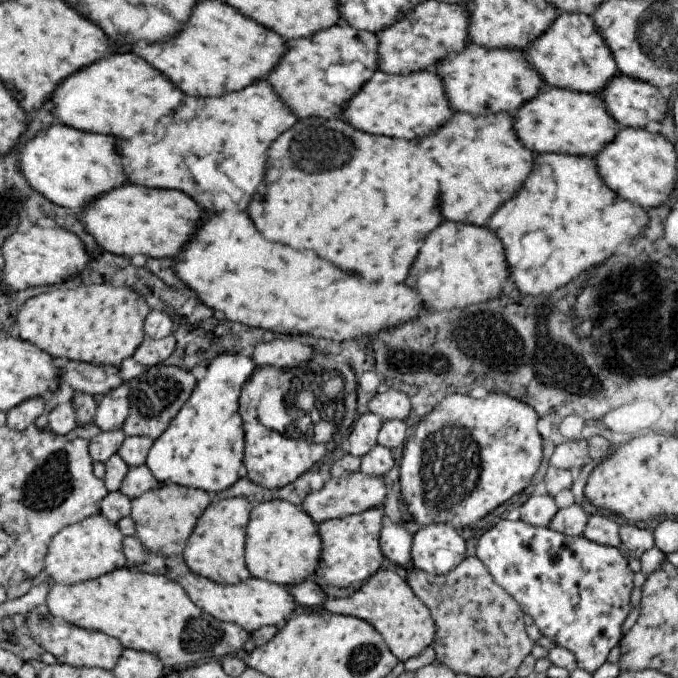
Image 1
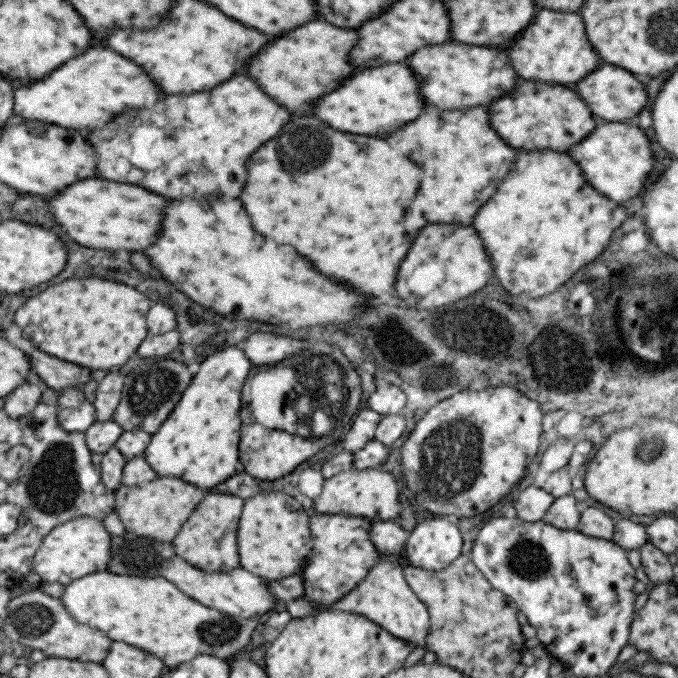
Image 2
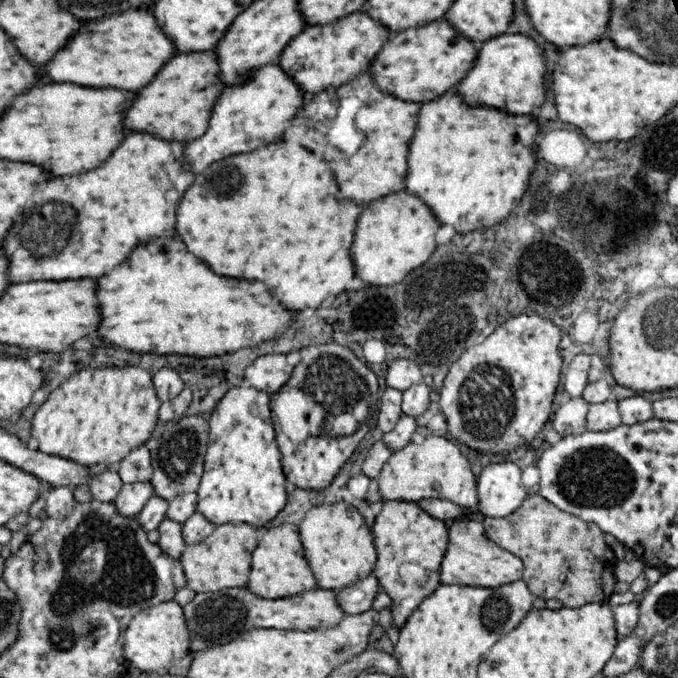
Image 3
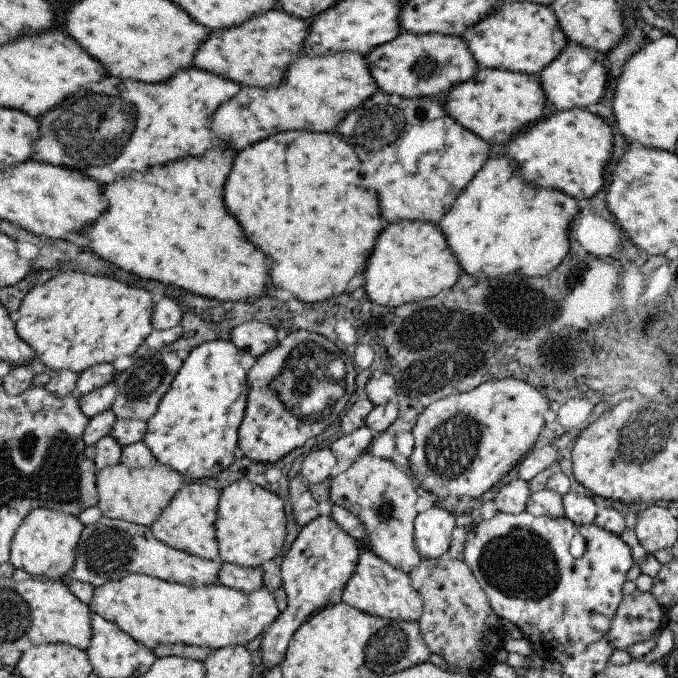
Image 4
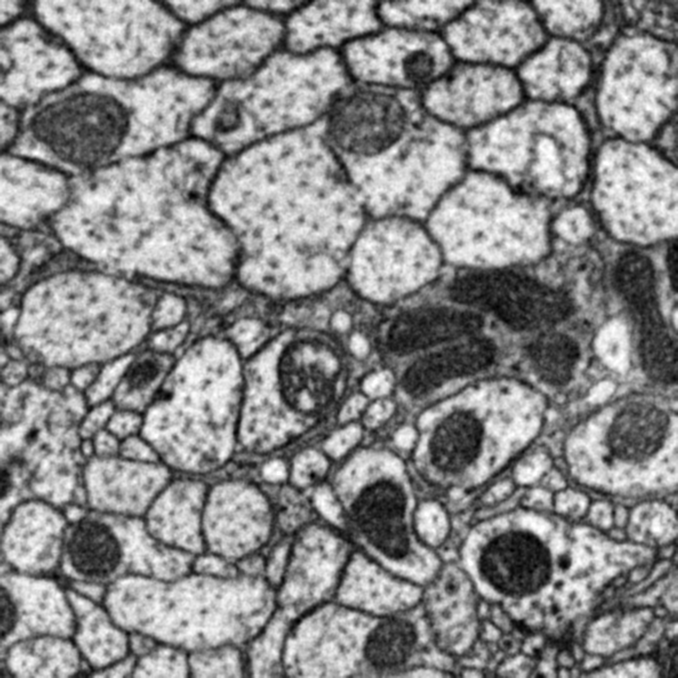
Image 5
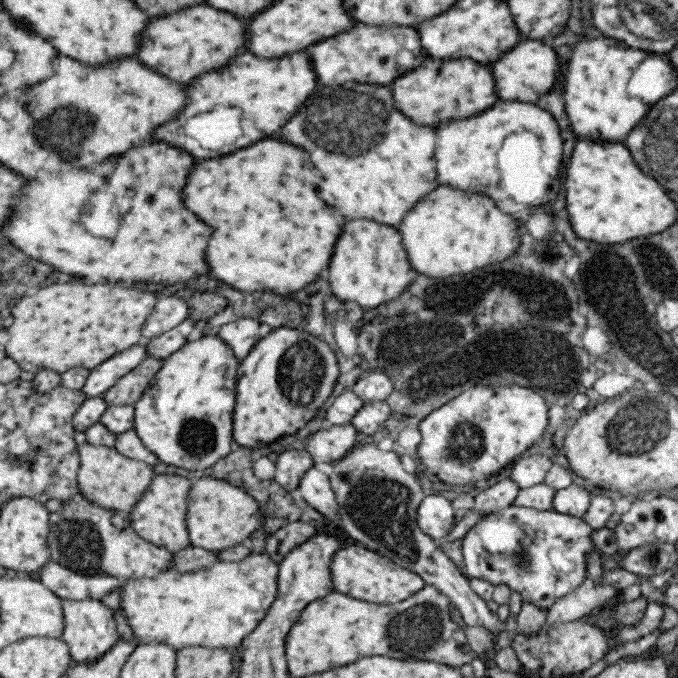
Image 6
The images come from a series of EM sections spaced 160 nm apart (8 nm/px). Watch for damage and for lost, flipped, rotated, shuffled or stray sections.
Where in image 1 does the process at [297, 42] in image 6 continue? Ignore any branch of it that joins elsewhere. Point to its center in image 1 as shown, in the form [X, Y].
[433, 30]

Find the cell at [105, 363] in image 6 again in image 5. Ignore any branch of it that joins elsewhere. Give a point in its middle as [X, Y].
[109, 375]

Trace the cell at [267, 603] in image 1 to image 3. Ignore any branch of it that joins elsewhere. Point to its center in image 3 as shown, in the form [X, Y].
[212, 620]

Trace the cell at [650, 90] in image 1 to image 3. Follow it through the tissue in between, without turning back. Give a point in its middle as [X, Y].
[484, 8]

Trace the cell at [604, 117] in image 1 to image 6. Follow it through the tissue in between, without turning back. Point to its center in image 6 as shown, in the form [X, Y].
[438, 91]

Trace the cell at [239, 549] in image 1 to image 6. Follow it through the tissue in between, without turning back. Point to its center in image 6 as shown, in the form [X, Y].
[160, 514]

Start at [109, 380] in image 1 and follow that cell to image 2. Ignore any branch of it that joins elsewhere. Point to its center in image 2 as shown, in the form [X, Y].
[60, 376]

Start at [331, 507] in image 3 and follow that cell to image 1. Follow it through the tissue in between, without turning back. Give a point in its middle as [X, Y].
[282, 545]

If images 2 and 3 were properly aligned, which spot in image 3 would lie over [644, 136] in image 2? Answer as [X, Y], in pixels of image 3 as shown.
[547, 37]

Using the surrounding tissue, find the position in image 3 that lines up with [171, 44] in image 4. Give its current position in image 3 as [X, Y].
[74, 127]

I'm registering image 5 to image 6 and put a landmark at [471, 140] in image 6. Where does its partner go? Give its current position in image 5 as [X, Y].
[477, 134]

